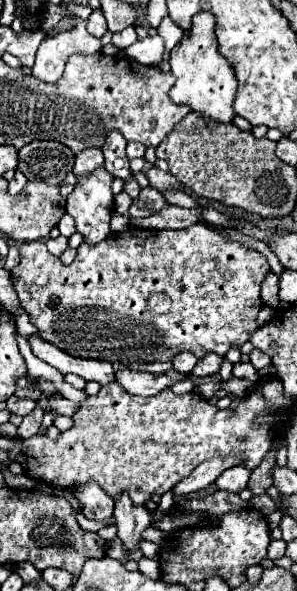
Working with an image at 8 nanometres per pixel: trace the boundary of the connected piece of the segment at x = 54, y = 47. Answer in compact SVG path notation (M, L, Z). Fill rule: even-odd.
M75 17L75 23L78 27L72 31L60 31L40 43L36 63L32 67L34 77L46 83L56 83L62 77L70 55L92 55L102 51L102 41L86 31L86 23L82 23L78 17Z

